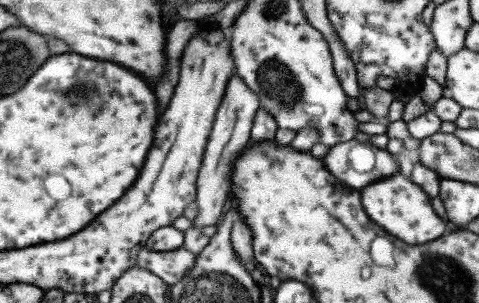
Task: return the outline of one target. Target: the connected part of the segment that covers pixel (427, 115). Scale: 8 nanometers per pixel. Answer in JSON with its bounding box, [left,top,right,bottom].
[406,76,444,140]

